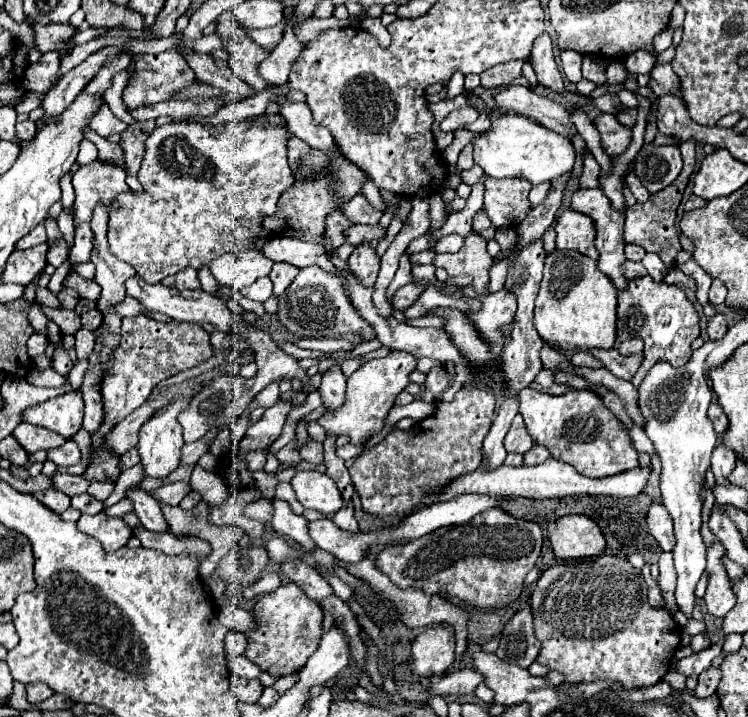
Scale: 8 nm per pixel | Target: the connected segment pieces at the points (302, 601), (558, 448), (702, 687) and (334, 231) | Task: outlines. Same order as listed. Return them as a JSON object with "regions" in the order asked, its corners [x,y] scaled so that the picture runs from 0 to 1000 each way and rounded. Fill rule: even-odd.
{"regions":[[[[382,815],[350,831],[337,845],[334,854],[342,865],[342,876],[329,881],[332,904],[326,915],[337,921],[350,937],[358,937],[366,946],[396,940],[425,904],[425,895],[430,887],[428,842],[406,831],[406,826],[396,820],[396,815]]],[[[701,541],[695,547],[695,566],[711,614],[730,622],[738,639],[765,647],[775,661],[789,667],[810,667],[853,653],[853,630],[845,619],[840,619],[834,597],[824,591],[818,575],[802,563],[802,555],[794,547],[762,544],[751,552],[735,552]]],[[[949,929],[947,934],[941,934],[941,937],[933,943],[933,957],[930,957],[930,962],[928,962],[930,974],[944,974],[944,971],[957,968],[957,960],[960,960],[963,946],[965,946],[965,934],[963,934],[963,932]]],[[[444,296],[444,301],[439,301],[439,312],[436,312],[436,329],[439,329],[439,340],[444,340],[447,346],[457,343],[460,335],[460,321],[473,315],[460,298],[455,296]]]]}

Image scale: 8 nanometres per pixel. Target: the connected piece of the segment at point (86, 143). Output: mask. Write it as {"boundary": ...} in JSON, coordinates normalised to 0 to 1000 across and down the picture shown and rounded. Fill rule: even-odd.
{"boundary":[[[110,195],[102,226],[104,226],[107,232],[112,232],[112,229],[120,229],[123,223],[128,223],[128,220],[131,220],[131,206],[128,206],[120,195]]]}

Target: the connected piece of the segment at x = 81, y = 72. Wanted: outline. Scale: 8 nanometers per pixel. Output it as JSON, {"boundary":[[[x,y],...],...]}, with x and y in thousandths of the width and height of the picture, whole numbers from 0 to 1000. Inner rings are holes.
{"boundary":[[[136,67],[126,75],[120,75],[107,92],[96,95],[88,106],[83,106],[83,112],[75,117],[75,123],[70,123],[70,128],[61,131],[61,137],[56,139],[56,151],[61,153],[61,162],[56,167],[51,167],[51,181],[70,165],[80,162],[80,156],[86,156],[86,151],[91,151],[91,145],[104,134],[104,128],[112,123],[112,117],[118,117],[118,112],[123,112],[123,106],[134,98],[134,89],[150,78],[163,73],[160,67]]]}

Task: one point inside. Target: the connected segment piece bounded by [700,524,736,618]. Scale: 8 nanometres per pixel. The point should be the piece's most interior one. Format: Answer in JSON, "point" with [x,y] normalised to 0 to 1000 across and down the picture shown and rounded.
{"point":[961,835]}

